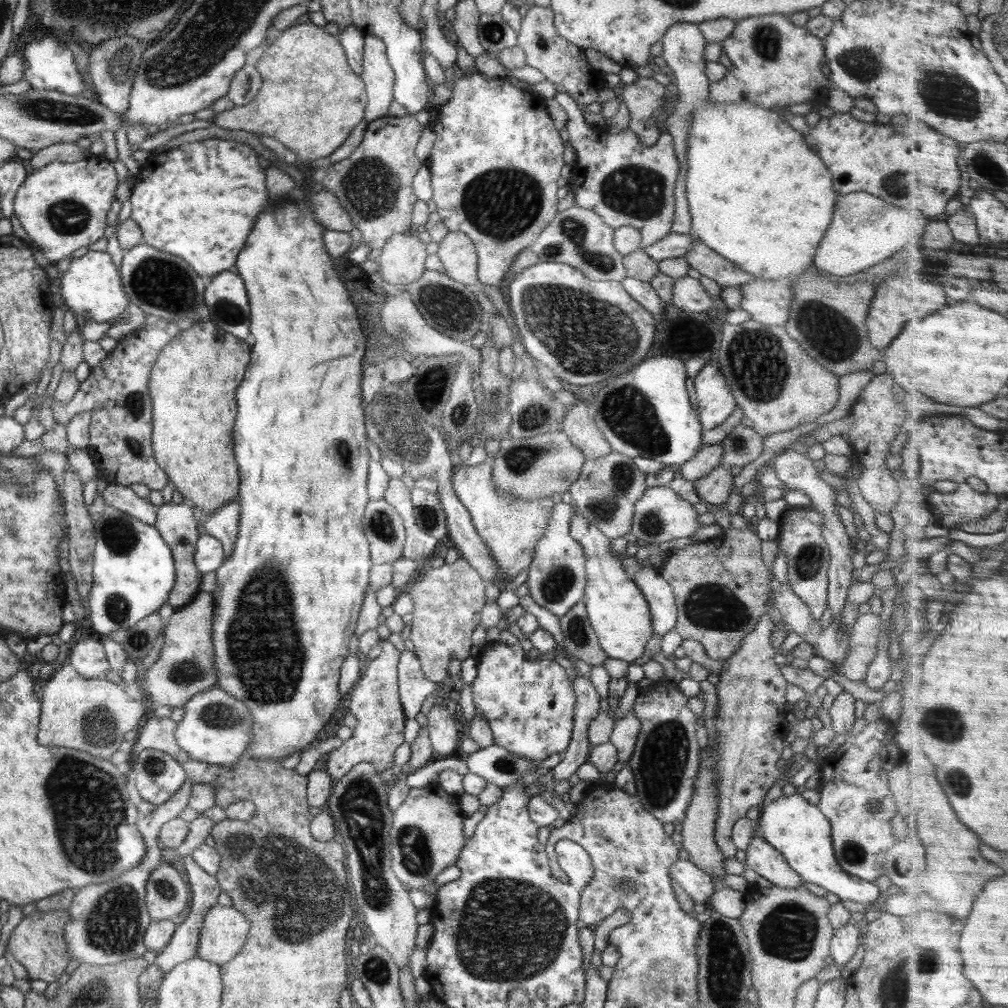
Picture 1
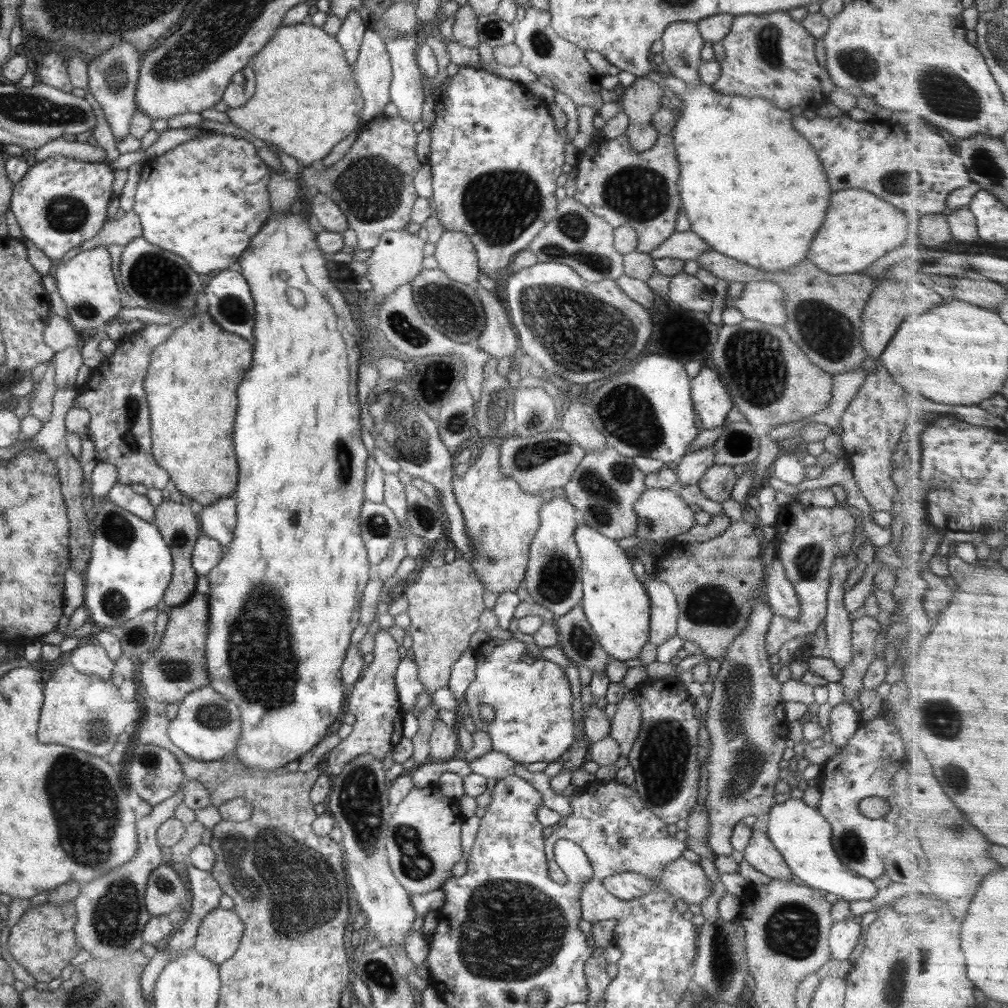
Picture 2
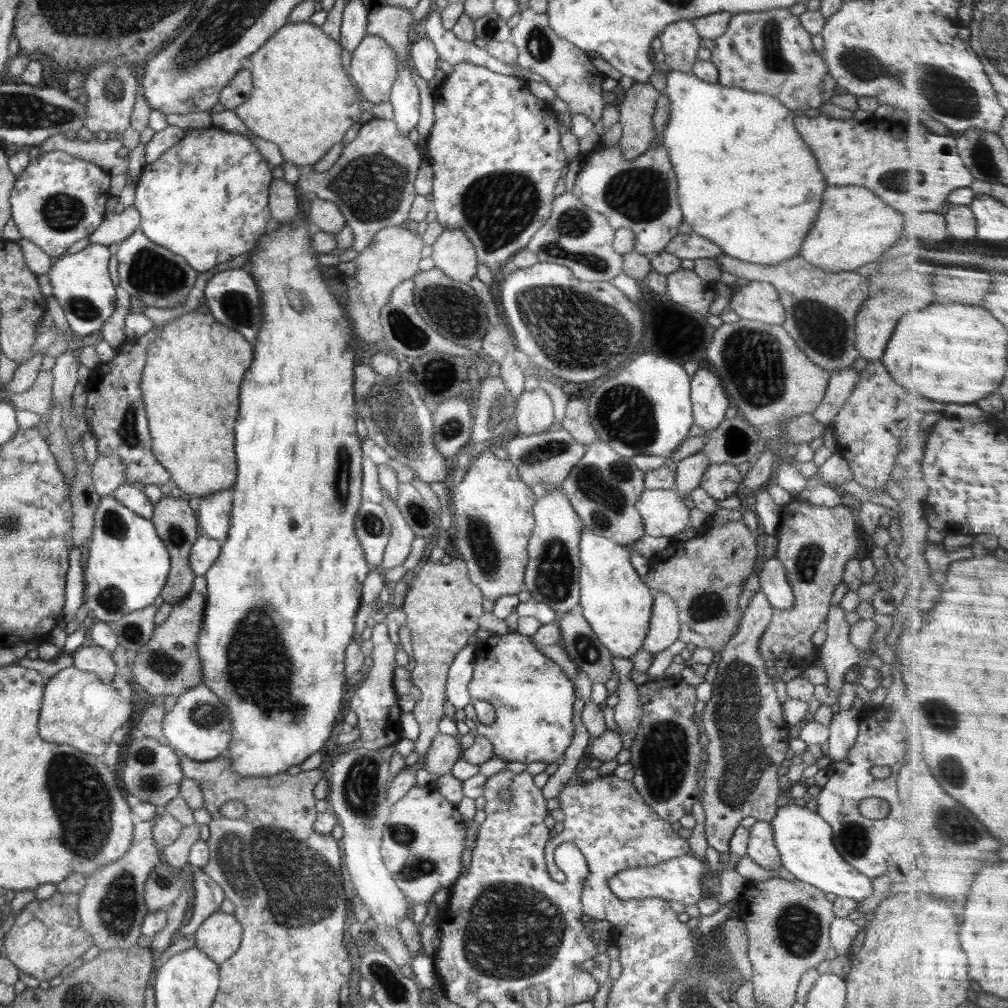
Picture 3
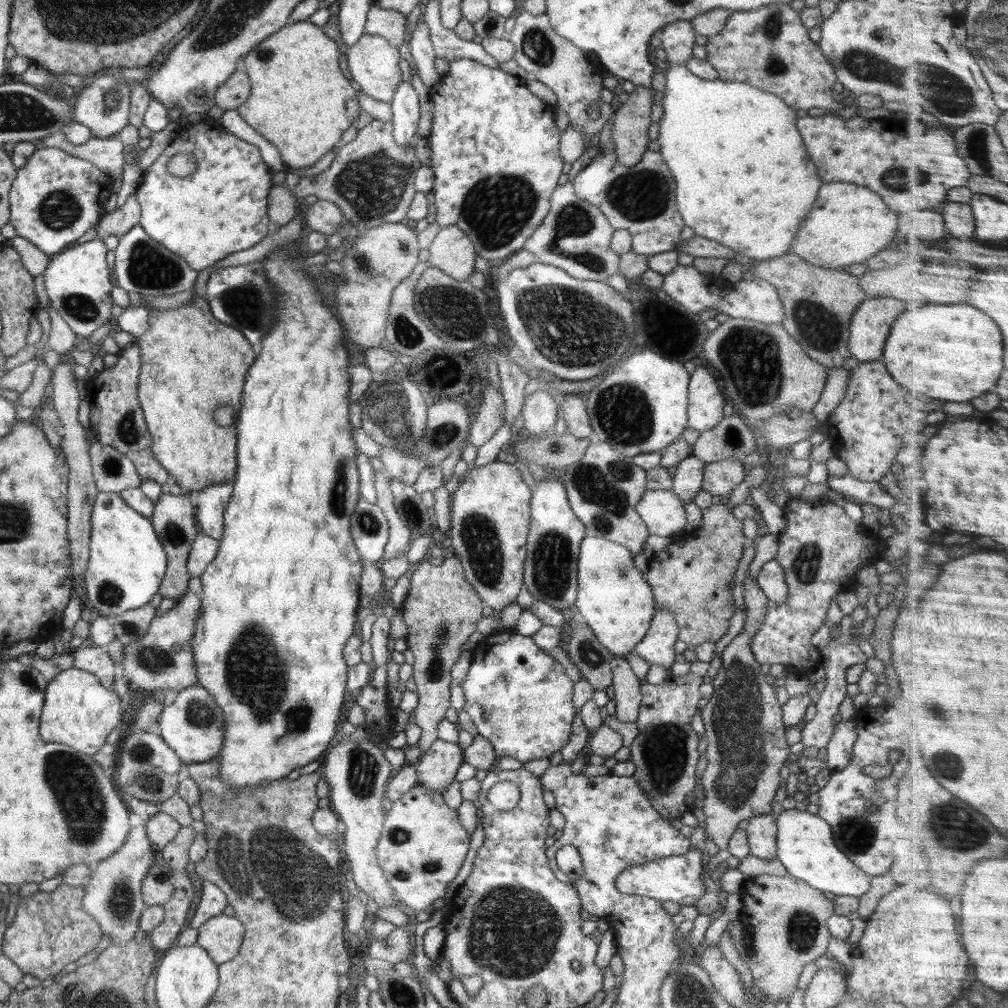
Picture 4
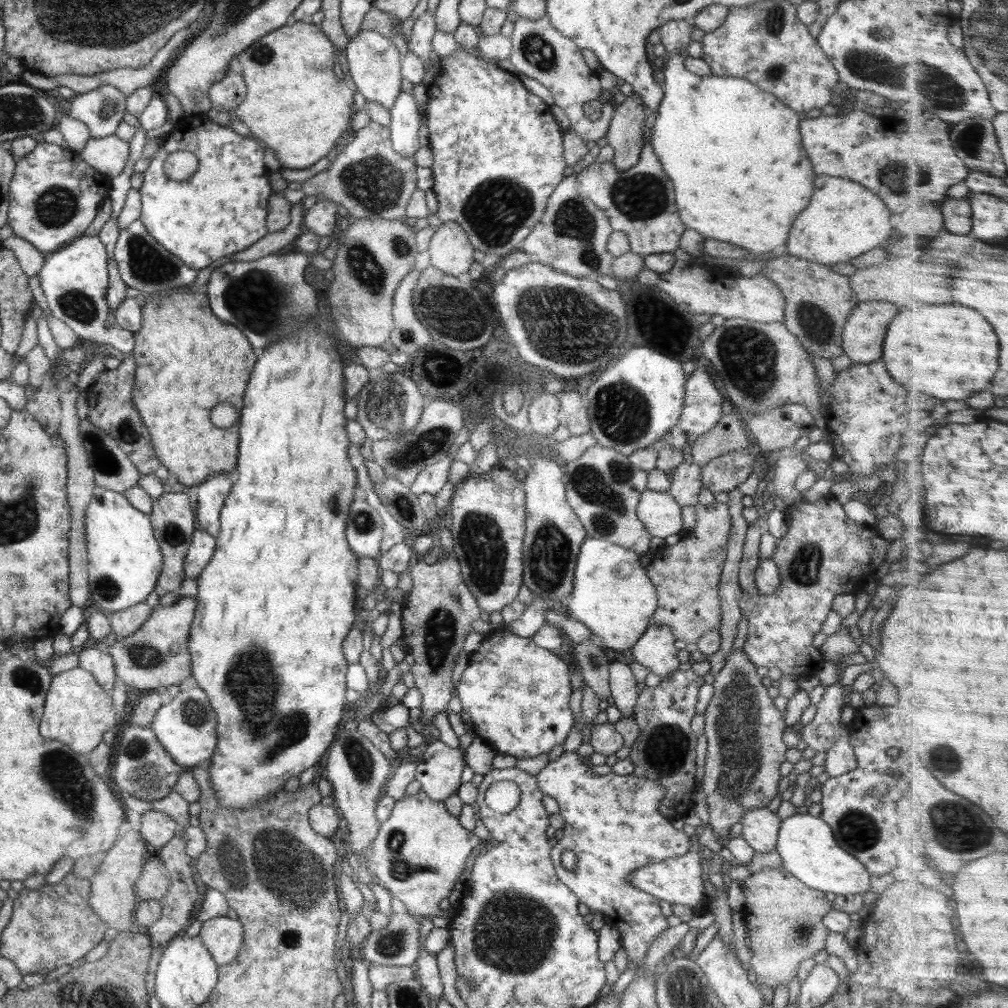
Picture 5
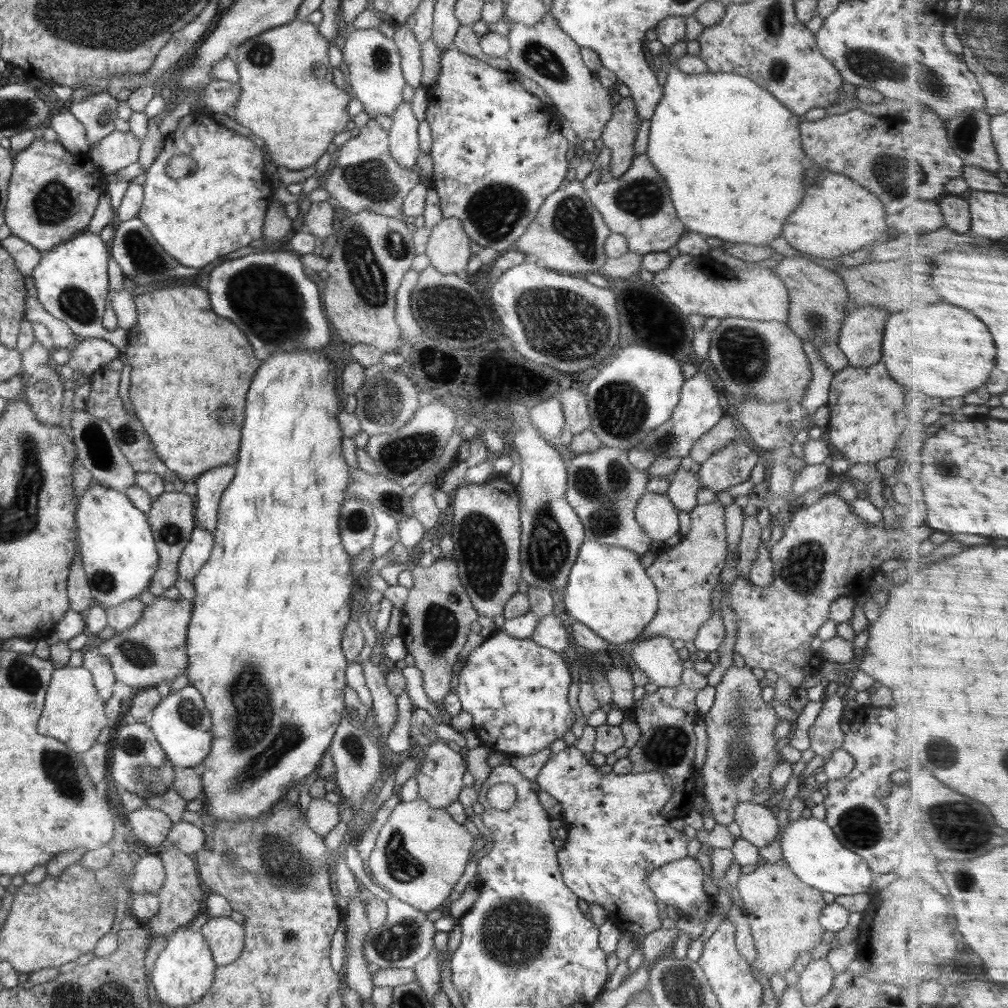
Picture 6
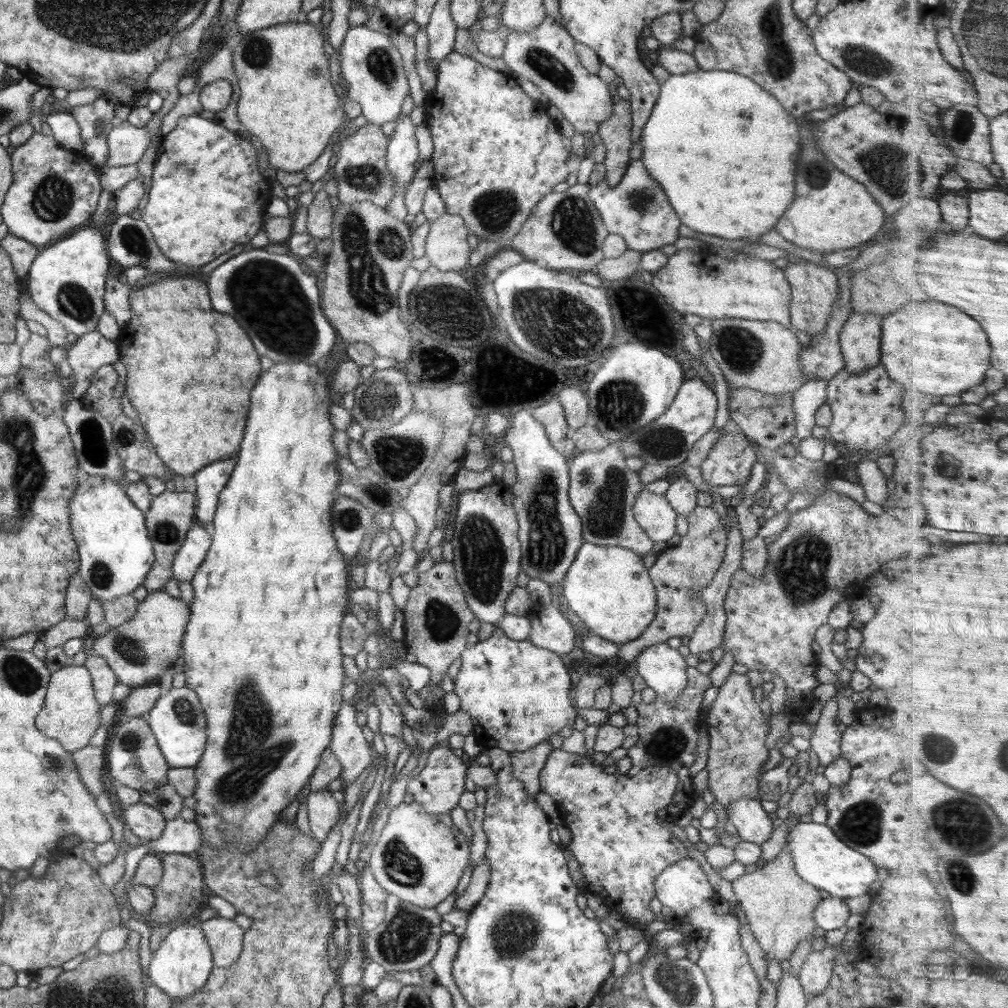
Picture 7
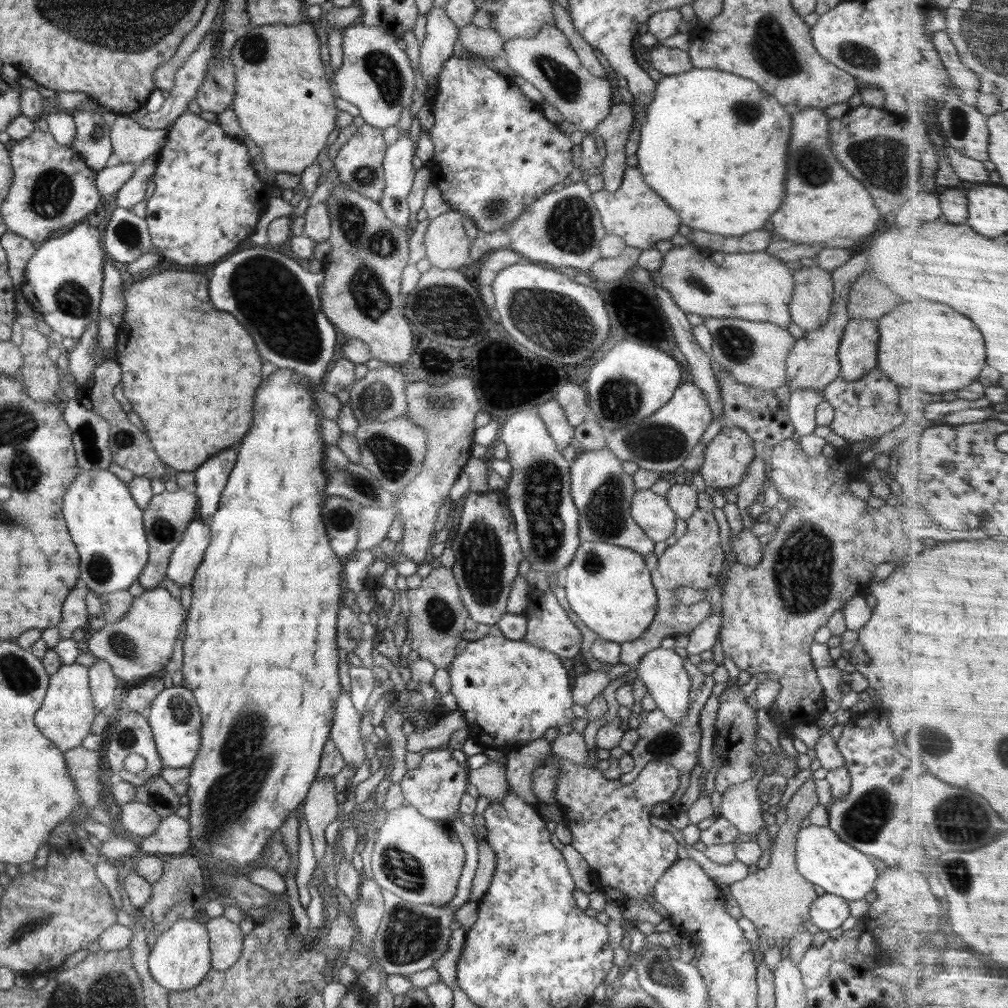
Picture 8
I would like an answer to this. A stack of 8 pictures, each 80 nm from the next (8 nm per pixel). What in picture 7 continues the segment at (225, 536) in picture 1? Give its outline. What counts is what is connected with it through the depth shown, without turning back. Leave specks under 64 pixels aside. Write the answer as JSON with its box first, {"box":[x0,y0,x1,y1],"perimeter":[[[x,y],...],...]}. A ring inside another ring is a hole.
{"box":[194,455,237,528],"perimeter":[[[237,455],[214,462],[210,465],[204,466],[194,474],[196,480],[196,521],[199,524],[209,528],[213,521],[220,491],[228,482],[235,464],[237,463]]]}

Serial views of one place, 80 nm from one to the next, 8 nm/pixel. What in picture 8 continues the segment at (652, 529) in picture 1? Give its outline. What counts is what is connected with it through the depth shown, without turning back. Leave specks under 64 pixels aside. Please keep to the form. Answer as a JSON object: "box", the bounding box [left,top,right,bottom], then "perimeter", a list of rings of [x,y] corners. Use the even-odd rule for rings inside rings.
{"box":[631,489,677,543],"perimeter":[[[650,489],[637,490],[631,502],[631,515],[655,543],[665,541],[674,532],[677,516],[665,497]]]}

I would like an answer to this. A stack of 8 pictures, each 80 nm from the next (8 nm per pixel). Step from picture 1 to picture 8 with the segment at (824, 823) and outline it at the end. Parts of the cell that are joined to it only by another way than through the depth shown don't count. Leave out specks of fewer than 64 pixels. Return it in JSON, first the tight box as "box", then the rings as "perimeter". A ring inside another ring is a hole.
{"box":[796,826,880,901],"perimeter":[[[828,826],[799,828],[796,840],[798,873],[808,882],[822,886],[828,894],[835,894],[847,901],[871,898],[880,873],[879,864],[868,855],[842,842]]]}

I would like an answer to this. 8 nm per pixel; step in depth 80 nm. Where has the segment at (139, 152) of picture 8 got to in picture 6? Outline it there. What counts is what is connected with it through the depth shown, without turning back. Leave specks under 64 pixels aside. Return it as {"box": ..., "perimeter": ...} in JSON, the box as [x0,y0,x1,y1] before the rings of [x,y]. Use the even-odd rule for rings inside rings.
{"box":[87,129,141,175],"perimeter":[[[114,129],[95,147],[90,146],[87,154],[105,175],[114,174],[117,170],[138,161],[141,143],[131,131],[122,133]]]}

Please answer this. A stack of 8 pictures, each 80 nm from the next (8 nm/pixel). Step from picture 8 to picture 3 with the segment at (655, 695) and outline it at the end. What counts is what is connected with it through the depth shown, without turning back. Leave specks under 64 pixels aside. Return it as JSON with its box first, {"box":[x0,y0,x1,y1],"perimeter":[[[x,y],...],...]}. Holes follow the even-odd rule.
{"box":[643,590,679,658],"perimeter":[[[652,590],[652,616],[643,642],[643,649],[653,654],[653,658],[679,639],[679,612],[676,604],[662,594]]]}

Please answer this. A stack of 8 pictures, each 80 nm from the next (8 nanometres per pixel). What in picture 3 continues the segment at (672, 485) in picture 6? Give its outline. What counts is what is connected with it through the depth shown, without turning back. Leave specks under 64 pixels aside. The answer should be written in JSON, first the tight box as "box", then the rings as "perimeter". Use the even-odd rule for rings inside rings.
{"box":[674,451,709,497],"perimeter":[[[700,451],[680,460],[676,464],[678,468],[675,473],[676,488],[674,490],[682,497],[689,496],[695,488],[699,487],[702,475],[709,465],[706,454],[702,454]]]}

